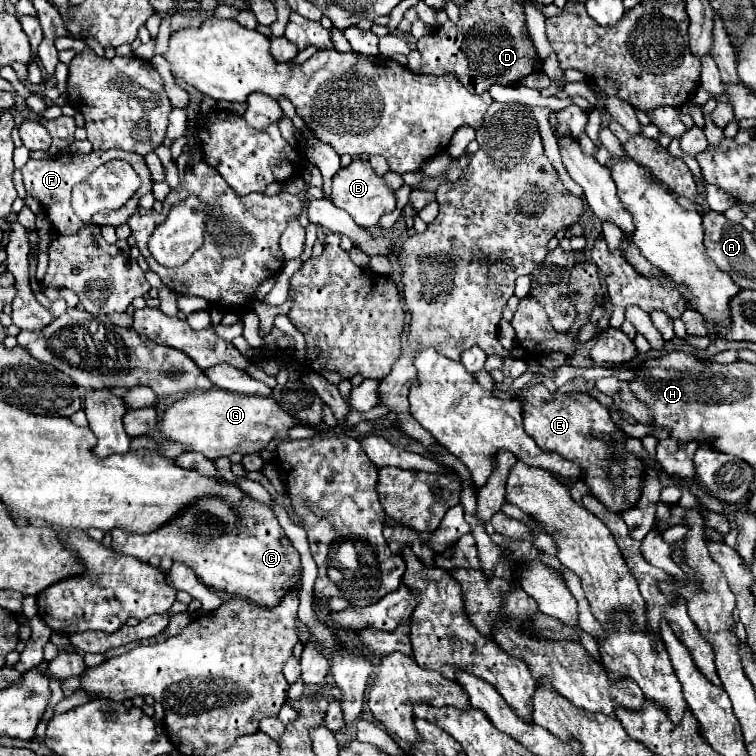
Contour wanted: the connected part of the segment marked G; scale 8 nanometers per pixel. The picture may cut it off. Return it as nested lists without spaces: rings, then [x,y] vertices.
[[[208,389],[192,391],[168,405],[160,419],[160,433],[170,441],[182,443],[188,451],[200,451],[208,459],[218,459],[236,451],[242,455],[262,451],[276,433],[284,435],[296,423],[272,397],[248,397],[224,389]]]

